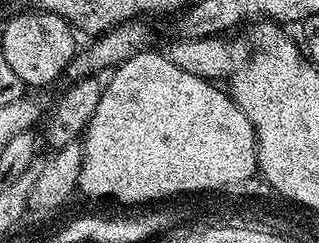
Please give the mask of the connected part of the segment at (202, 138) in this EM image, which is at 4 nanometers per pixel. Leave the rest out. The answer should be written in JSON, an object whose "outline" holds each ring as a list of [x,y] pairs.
{"outline":[[[147,49],[124,61],[118,67],[113,68],[112,74],[105,80],[100,97],[100,105],[96,105],[96,113],[92,113],[92,121],[86,126],[84,134],[81,136],[80,144],[83,147],[84,165],[81,166],[82,175],[80,184],[83,191],[95,191],[95,193],[121,193],[122,199],[146,199],[153,197],[162,191],[171,191],[176,194],[180,189],[193,189],[193,187],[218,187],[226,189],[233,183],[242,183],[245,179],[250,179],[253,175],[259,174],[258,169],[258,142],[256,133],[252,129],[252,121],[244,112],[235,105],[233,99],[221,86],[215,85],[211,80],[192,77],[192,73],[184,73],[184,69],[179,69],[172,65],[172,61],[166,59],[165,54],[158,55],[153,49]]]}

